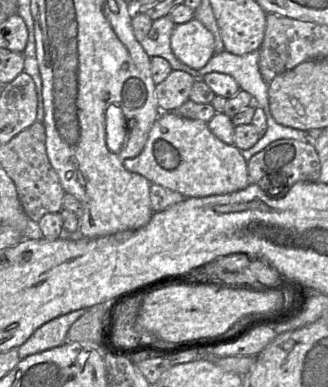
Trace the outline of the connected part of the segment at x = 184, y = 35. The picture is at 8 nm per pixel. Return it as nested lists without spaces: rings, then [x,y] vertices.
[[[197,18],[176,24],[171,35],[171,49],[175,56],[193,69],[200,69],[214,55],[214,37]]]

